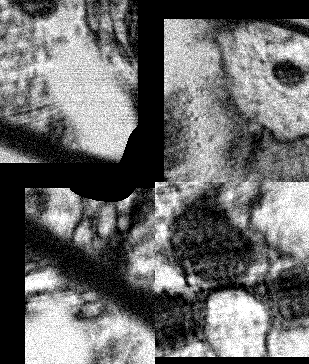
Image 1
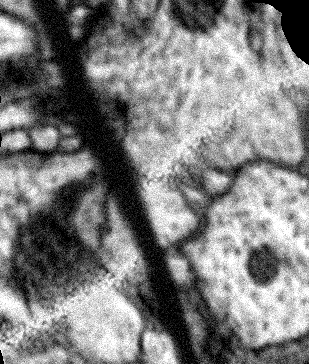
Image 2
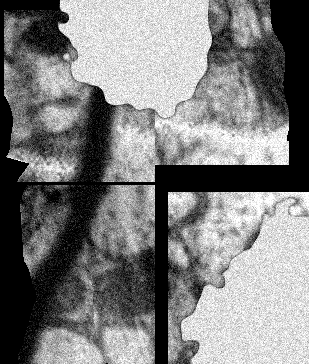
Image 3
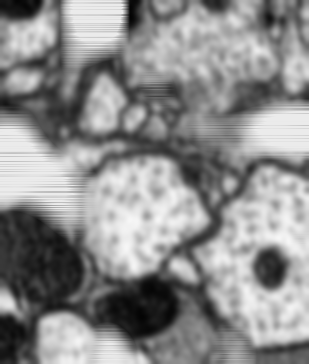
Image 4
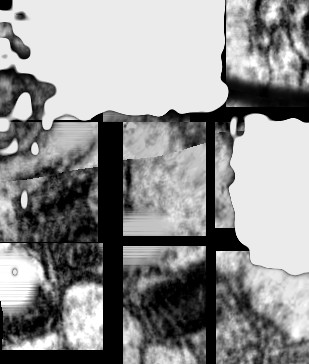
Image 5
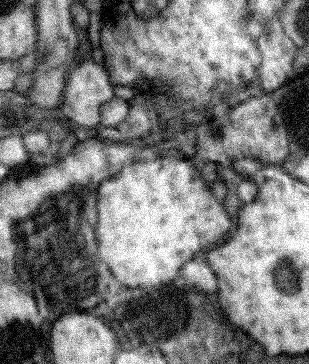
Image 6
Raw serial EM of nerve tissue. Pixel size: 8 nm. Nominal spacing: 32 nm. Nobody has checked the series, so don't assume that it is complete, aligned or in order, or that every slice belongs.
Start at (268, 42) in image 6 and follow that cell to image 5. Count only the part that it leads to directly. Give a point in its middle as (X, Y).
(286, 68)

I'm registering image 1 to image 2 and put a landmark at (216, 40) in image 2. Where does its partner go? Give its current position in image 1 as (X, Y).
(53, 23)

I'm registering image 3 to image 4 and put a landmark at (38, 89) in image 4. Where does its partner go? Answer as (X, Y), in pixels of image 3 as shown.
(70, 128)

